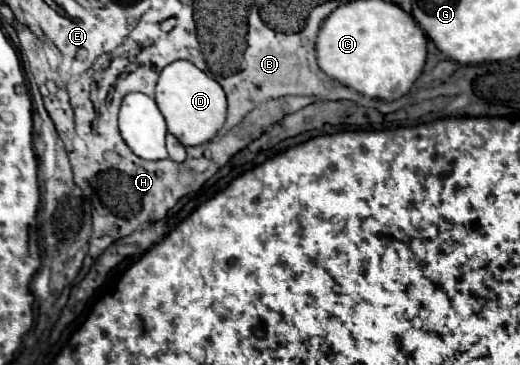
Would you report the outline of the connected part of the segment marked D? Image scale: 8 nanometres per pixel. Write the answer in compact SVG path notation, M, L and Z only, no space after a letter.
M175 60L159 74L155 102L167 122L167 130L183 142L183 146L197 146L209 142L225 122L227 98L219 82L207 76L189 60Z

